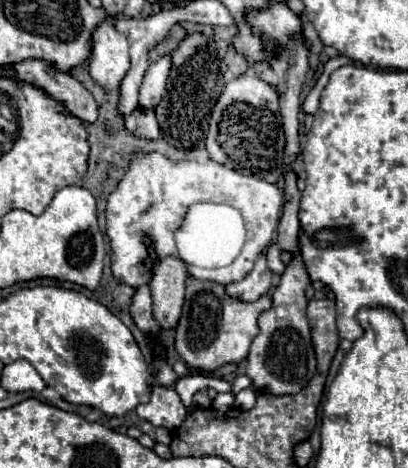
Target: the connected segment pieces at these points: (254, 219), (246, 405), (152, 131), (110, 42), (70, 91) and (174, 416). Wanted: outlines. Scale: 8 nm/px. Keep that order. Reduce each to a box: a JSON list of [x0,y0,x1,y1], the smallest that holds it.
[[106,153,284,289],[234,387,256,409],[124,109,160,139],[90,15,128,89],[14,59,98,123],[136,383,186,429]]

